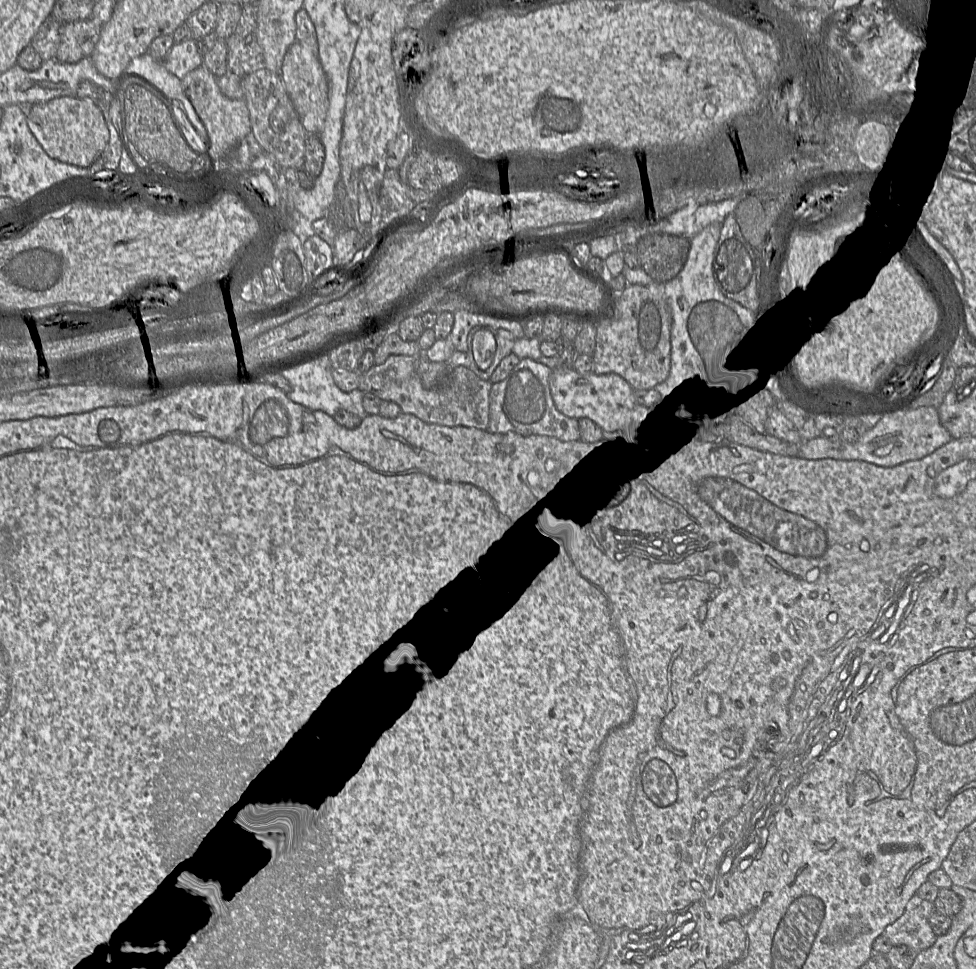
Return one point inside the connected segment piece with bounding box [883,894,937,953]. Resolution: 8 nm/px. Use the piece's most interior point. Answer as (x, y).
(912, 929)

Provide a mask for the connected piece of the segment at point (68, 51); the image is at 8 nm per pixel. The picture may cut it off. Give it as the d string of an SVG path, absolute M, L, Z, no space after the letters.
M90 18L78 20L61 27L61 42L55 59L64 63L75 63L90 56L100 35L101 26Z

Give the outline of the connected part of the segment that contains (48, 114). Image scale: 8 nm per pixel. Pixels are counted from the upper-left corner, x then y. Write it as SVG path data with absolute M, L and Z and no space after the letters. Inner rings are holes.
M64 96L23 107L29 130L52 159L75 166L89 167L109 142L110 132L104 115L89 98Z

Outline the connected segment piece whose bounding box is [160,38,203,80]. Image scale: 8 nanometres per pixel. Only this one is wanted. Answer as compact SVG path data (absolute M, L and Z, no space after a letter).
M191 38L175 43L160 61L169 72L181 80L187 73L202 66L203 54L199 50L198 40Z

